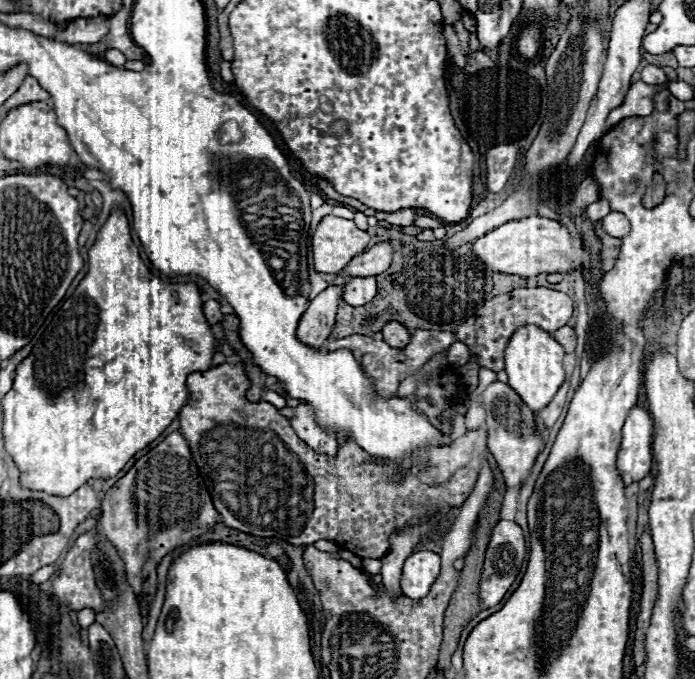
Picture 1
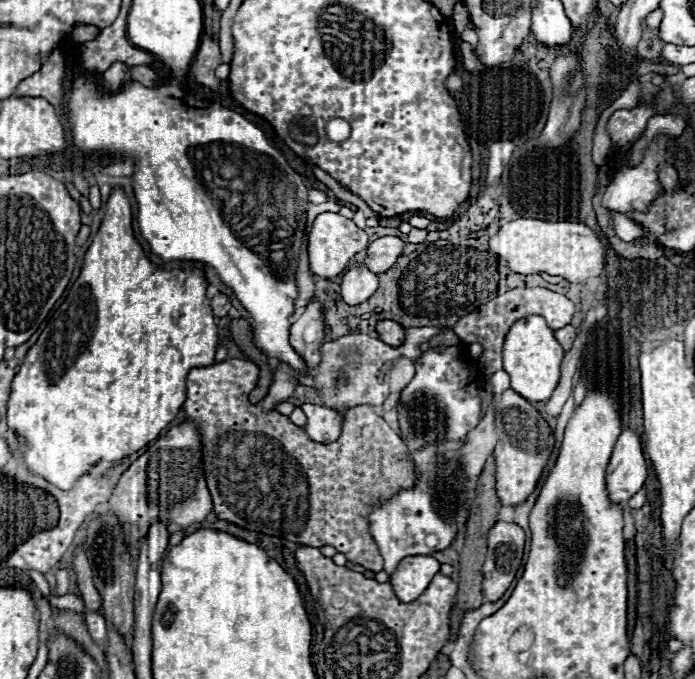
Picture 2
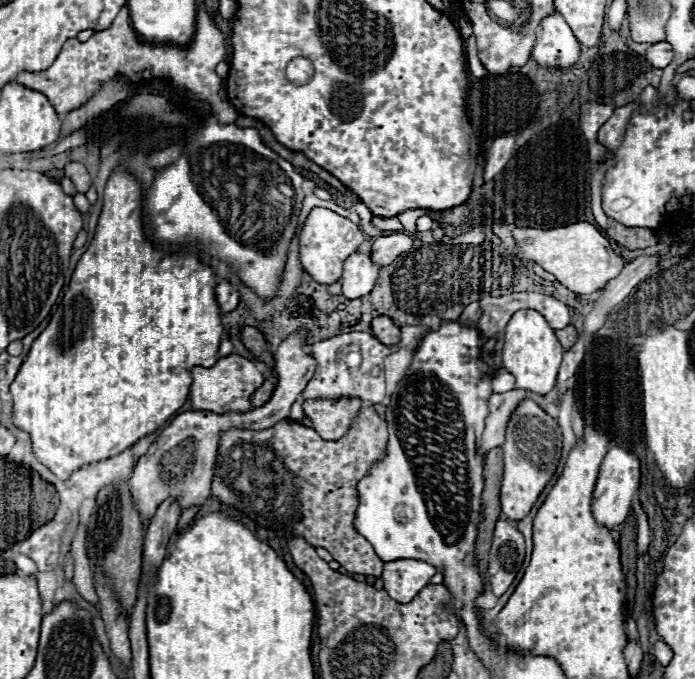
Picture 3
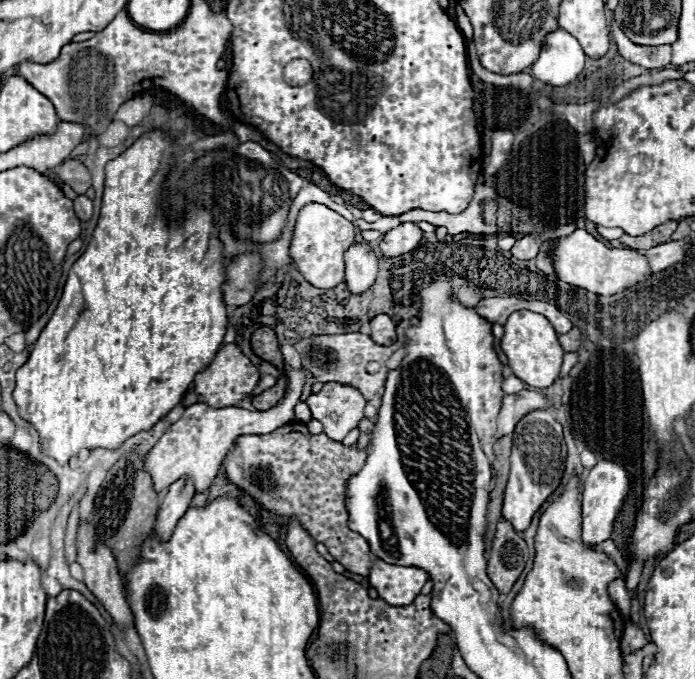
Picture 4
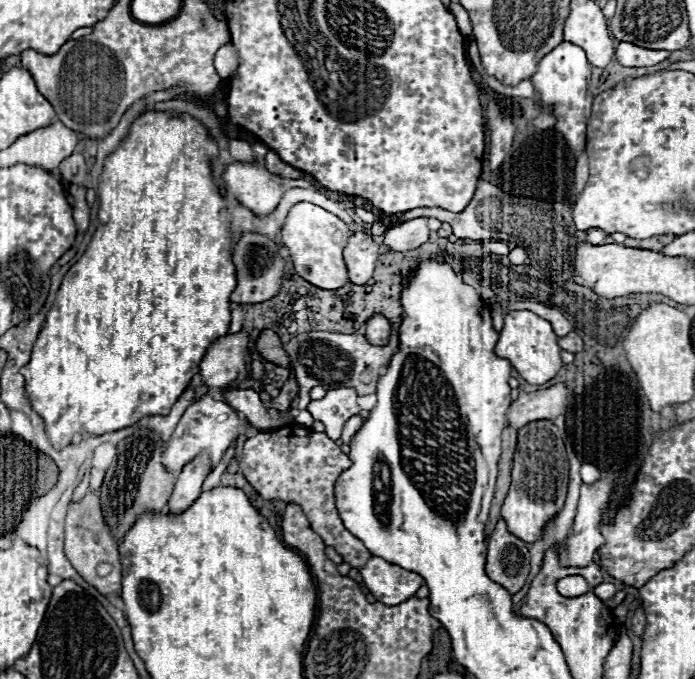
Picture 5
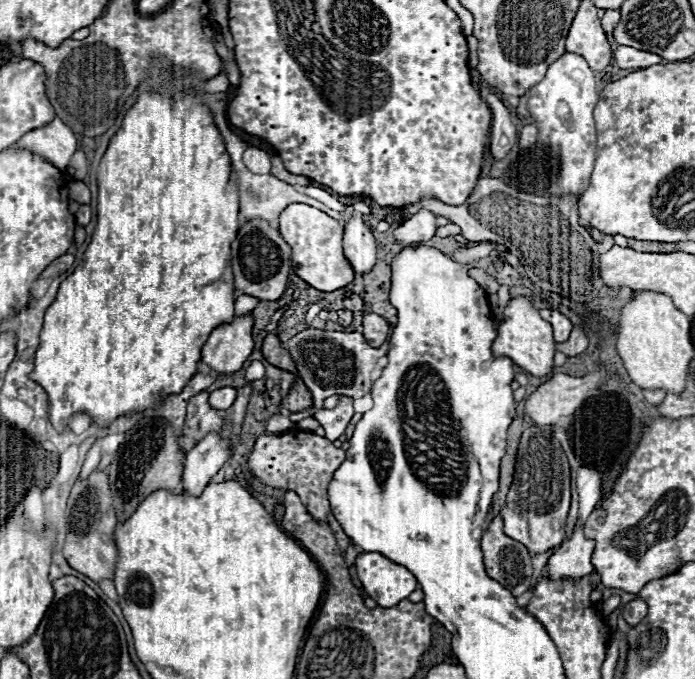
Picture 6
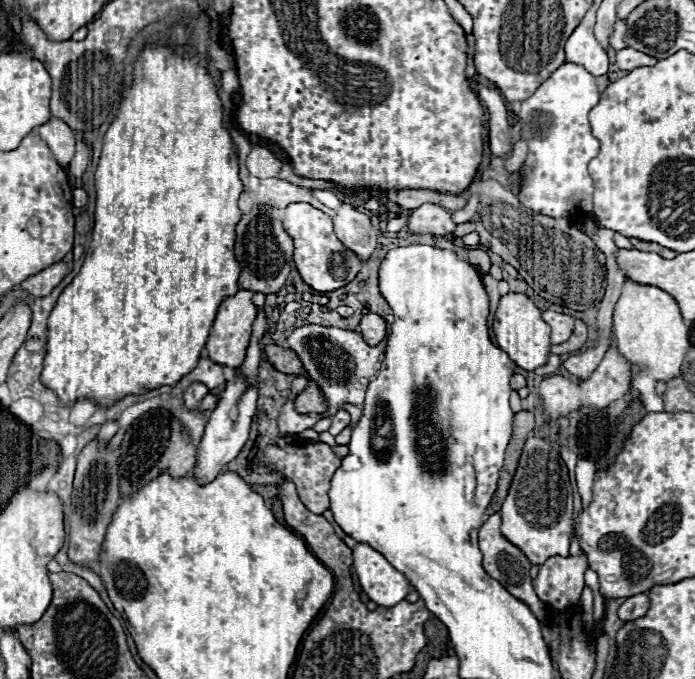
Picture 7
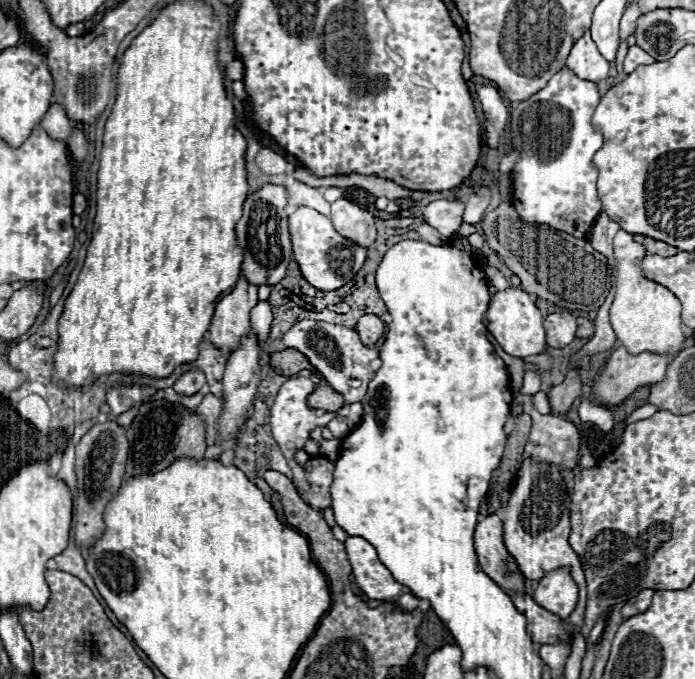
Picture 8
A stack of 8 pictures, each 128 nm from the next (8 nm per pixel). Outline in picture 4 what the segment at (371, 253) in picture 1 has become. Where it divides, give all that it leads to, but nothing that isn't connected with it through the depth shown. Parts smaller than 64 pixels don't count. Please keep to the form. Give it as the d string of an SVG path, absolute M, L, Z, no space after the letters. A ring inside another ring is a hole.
M404 222L384 234L380 242L380 250L384 256L402 256L404 252L412 252L418 248L422 240L422 230L416 222Z

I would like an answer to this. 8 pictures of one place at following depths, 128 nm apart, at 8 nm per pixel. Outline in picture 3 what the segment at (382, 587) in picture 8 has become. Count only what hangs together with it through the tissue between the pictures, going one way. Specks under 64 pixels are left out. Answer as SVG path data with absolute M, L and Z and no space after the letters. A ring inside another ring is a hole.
M394 560L384 562L382 566L382 582L388 596L400 604L410 602L436 574L432 564L422 560Z

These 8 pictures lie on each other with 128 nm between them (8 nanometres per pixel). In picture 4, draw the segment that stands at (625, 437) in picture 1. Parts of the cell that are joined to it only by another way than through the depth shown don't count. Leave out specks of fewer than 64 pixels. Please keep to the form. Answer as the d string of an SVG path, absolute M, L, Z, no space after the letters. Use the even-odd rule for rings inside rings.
M600 460L584 478L584 490L582 490L582 544L592 548L604 540L610 538L614 518L618 510L622 508L622 500L628 494L628 476L622 466L616 462Z

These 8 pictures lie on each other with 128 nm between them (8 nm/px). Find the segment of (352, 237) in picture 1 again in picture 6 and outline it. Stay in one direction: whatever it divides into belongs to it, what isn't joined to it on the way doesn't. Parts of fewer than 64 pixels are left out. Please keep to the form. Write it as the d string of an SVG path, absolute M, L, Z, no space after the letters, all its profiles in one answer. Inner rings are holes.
M290 204L280 214L280 234L292 246L294 272L320 292L334 292L354 280L354 270L342 252L344 226L308 204Z

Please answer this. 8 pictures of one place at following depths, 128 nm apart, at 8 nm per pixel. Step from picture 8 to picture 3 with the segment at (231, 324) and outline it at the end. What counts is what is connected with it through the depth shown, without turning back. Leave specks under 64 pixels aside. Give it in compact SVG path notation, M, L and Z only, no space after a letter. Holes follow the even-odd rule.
M230 354L230 356L220 358L212 368L196 366L192 370L192 376L194 376L194 382L190 386L192 408L194 410L212 410L218 414L232 412L232 410L236 410L236 412L250 410L250 395L264 382L264 378L256 370L254 362L250 362L238 354ZM240 376L250 376L250 378L240 378Z

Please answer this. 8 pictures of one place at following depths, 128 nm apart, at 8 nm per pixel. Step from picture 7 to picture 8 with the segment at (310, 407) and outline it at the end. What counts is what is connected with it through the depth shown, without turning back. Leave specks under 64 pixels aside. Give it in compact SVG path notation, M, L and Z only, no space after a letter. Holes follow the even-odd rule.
M320 382L318 390L308 398L308 404L312 404L312 408L322 408L326 412L336 412L344 406L344 396L340 396L336 390L332 390L332 386L328 382Z

